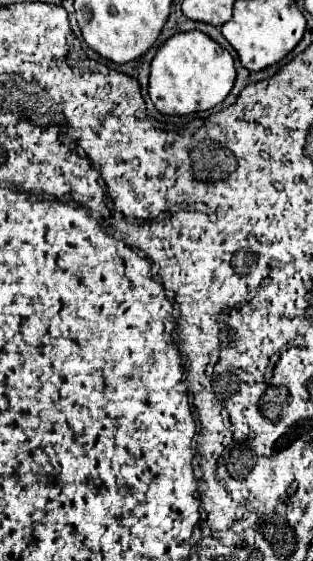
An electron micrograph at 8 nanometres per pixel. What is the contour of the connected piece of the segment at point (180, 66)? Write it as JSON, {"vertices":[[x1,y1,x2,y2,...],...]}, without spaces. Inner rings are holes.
{"vertices":[[200,30,180,32,168,38,156,52,150,66,150,98,158,112,188,116,218,106,232,90,236,78,234,60,228,50]]}

